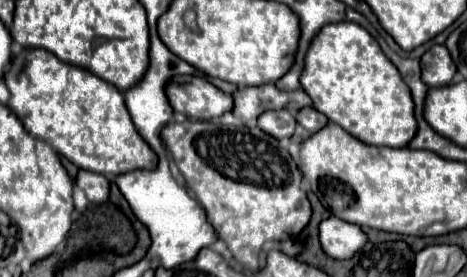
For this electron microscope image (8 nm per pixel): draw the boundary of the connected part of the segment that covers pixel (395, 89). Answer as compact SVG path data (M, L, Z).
M334 22L318 30L304 58L300 86L312 98L312 106L318 112L322 112L330 122L342 126L346 132L350 132L364 144L404 148L416 134L414 102L412 96L408 94L408 86L402 82L396 66L392 66L390 60L384 56L378 42L362 26L354 22Z

